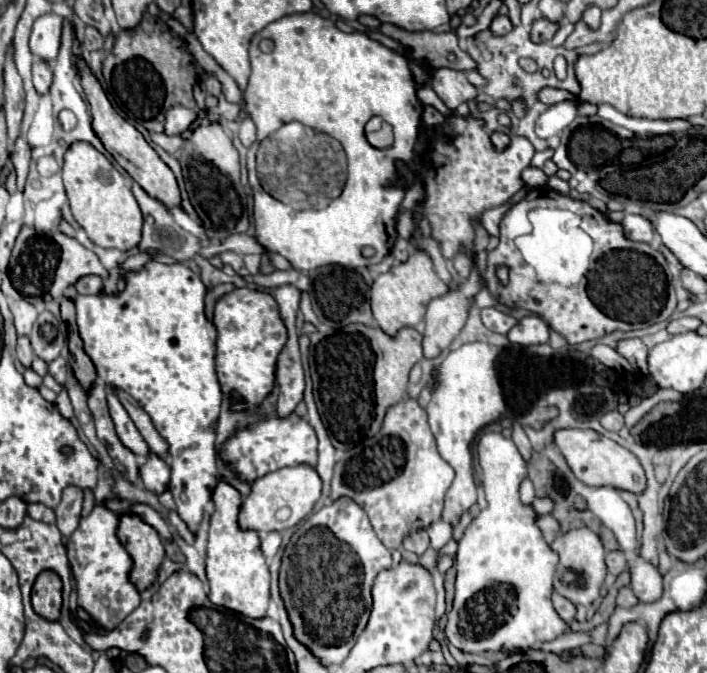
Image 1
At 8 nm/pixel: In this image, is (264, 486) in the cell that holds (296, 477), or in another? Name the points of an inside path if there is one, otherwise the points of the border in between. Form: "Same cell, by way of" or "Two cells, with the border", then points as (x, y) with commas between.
Same cell, by way of (280, 483)

